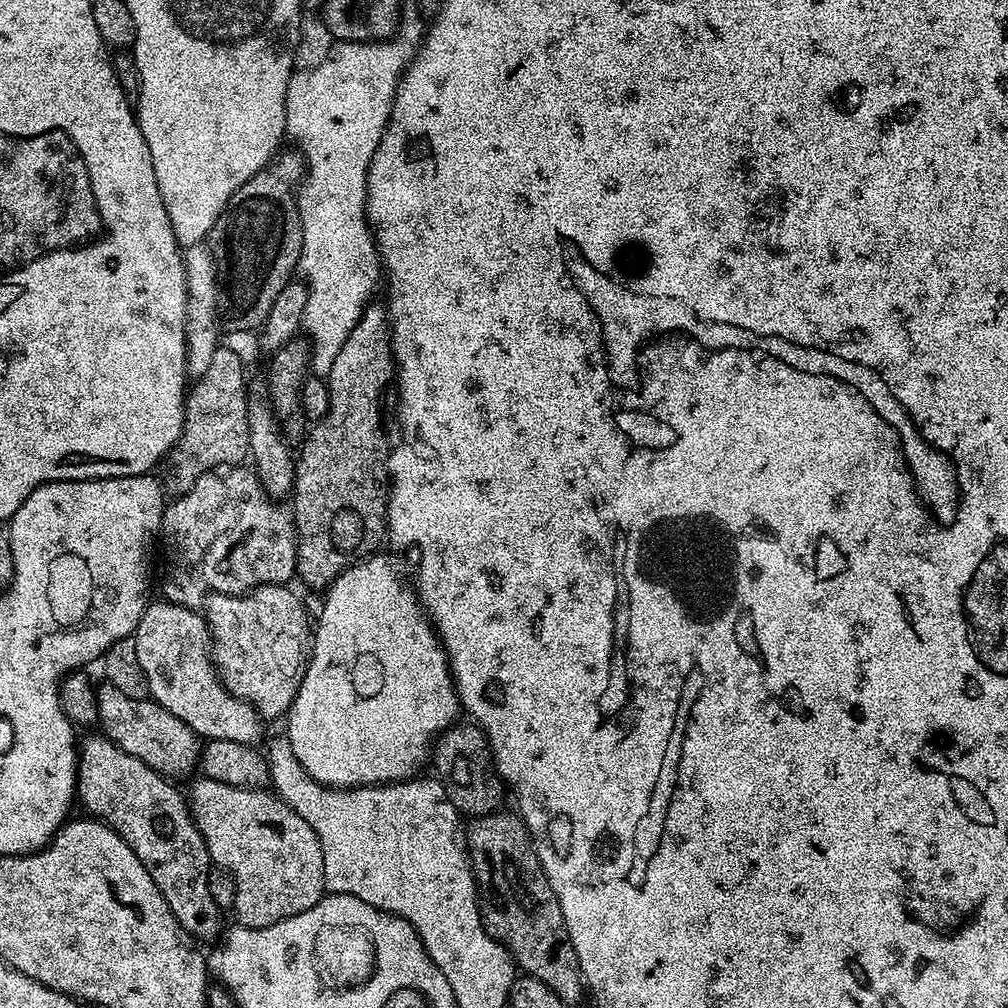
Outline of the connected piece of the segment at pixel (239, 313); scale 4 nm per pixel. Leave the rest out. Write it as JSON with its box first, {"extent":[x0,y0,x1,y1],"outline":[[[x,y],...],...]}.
{"extent":[206,151,306,329],"outline":[[[281,151],[268,167],[234,190],[206,237],[218,262],[219,283],[232,288],[228,320],[236,328],[259,329],[263,325],[274,298],[293,279],[300,262],[302,222],[295,195],[306,169],[299,151],[291,151]]]}

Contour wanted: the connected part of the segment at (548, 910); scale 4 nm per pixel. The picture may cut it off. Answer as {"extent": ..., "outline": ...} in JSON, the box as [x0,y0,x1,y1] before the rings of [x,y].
{"extent":[466,810,585,1006],"outline":[[[497,810],[492,812],[489,816],[478,816],[471,821],[472,824],[467,825],[466,828],[466,847],[468,849],[468,860],[472,864],[472,873],[476,879],[476,891],[478,893],[478,899],[480,902],[480,917],[484,923],[484,928],[488,931],[489,936],[498,944],[504,945],[504,949],[512,955],[512,959],[519,971],[526,976],[532,976],[538,982],[542,982],[544,985],[552,991],[556,997],[560,999],[565,1006],[572,1006],[579,1002],[582,992],[585,987],[584,978],[582,975],[582,966],[578,962],[578,958],[574,954],[574,946],[572,945],[573,940],[568,937],[568,931],[564,925],[564,919],[562,918],[562,906],[558,906],[558,898],[556,897],[556,891],[550,886],[548,881],[548,875],[544,873],[544,867],[540,864],[540,859],[536,853],[536,848],[532,845],[532,837],[528,834],[528,827],[524,824],[523,820],[520,819],[519,815],[513,814],[512,816],[505,810]]]}

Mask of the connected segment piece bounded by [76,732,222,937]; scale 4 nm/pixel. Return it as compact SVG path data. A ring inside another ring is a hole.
M94 732L94 734L81 739L77 749L76 768L76 798L77 801L98 819L113 828L123 839L135 857L146 867L147 873L154 879L159 892L166 899L180 927L185 933L196 936L216 936L220 932L220 916L217 904L210 898L208 886L208 872L212 867L209 850L205 839L202 838L197 824L193 822L191 809L182 792L178 792L167 777L146 766L141 759L126 754L112 740Z

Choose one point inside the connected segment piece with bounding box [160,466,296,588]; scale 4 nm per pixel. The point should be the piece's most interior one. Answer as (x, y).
(233, 498)

